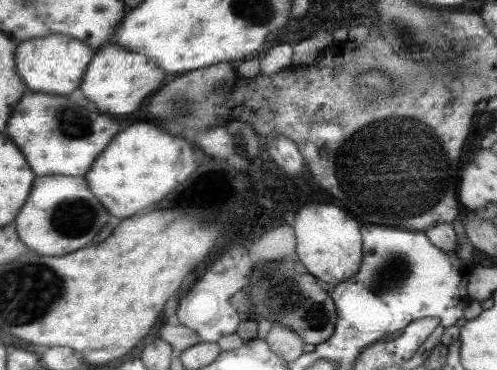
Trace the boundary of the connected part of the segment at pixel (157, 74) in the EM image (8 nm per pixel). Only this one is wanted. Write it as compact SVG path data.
M103 47L99 55L95 55L95 63L91 63L91 71L87 71L87 79L83 79L83 95L95 105L99 113L113 113L113 115L127 115L133 113L141 101L153 93L153 89L161 87L165 79L165 71L157 67L155 61L147 59L145 55L129 53L121 47Z

